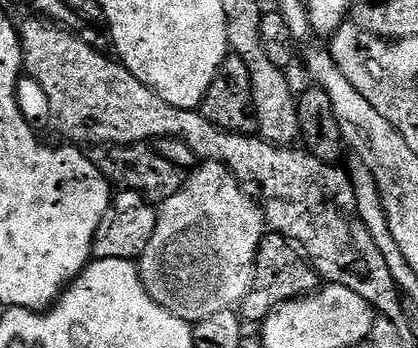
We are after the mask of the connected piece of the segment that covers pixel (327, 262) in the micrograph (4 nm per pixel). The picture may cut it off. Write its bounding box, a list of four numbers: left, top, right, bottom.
[18,16,402,323]

